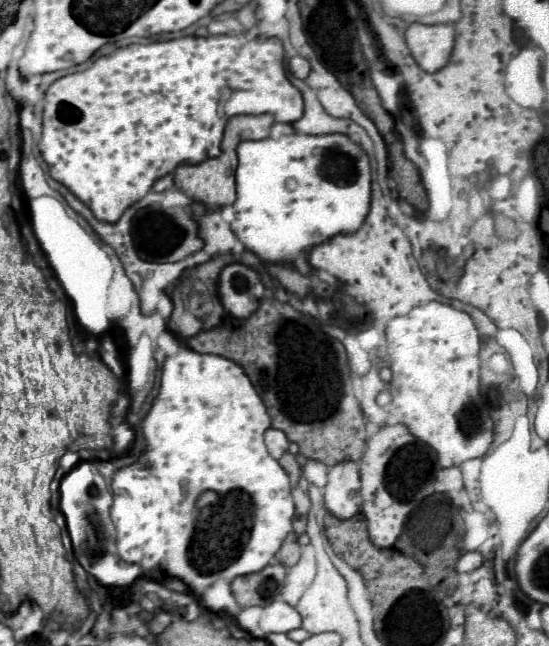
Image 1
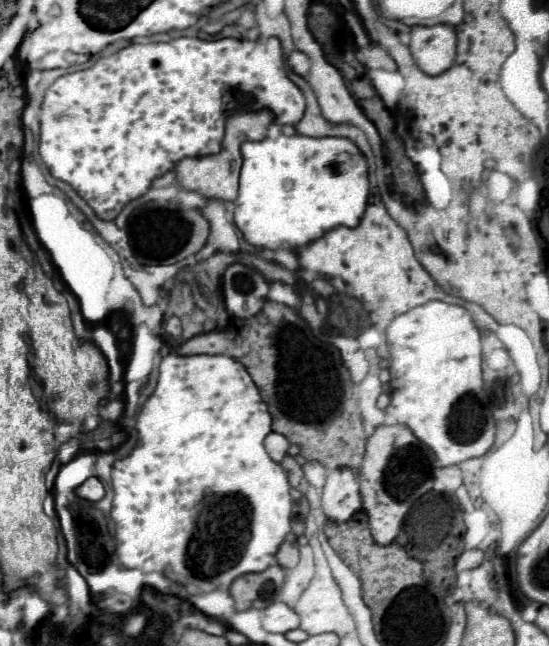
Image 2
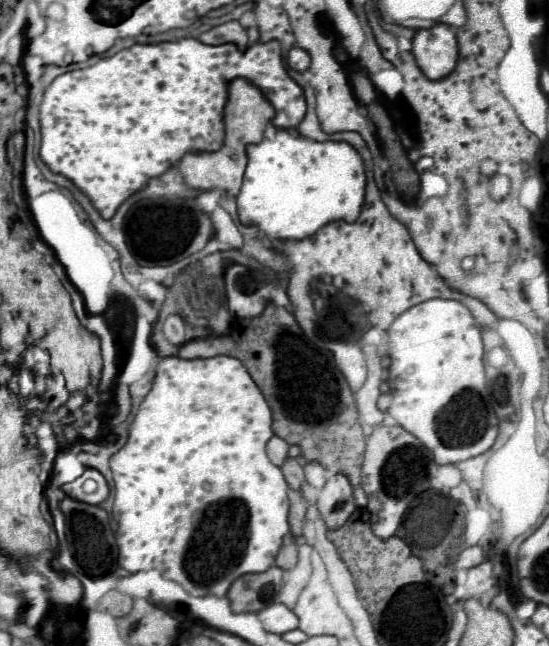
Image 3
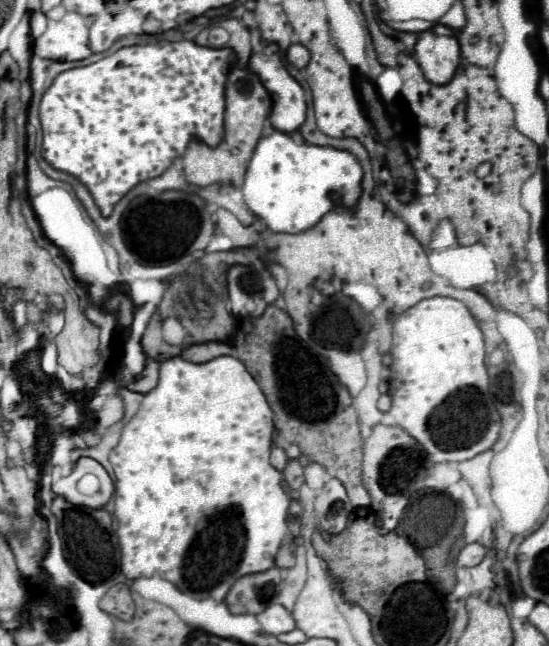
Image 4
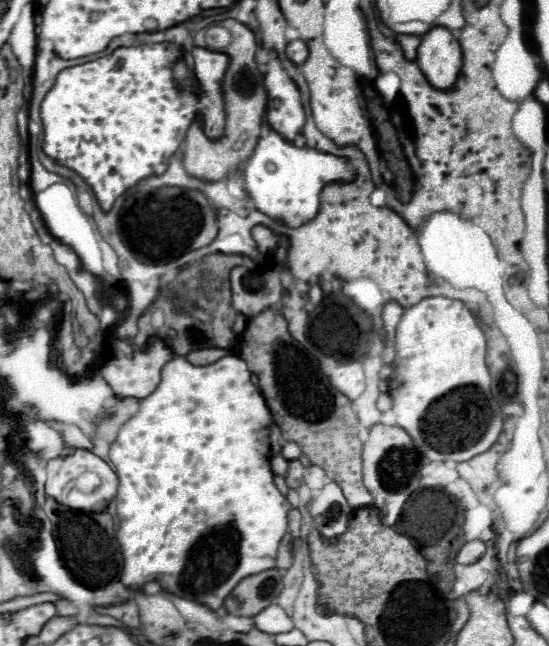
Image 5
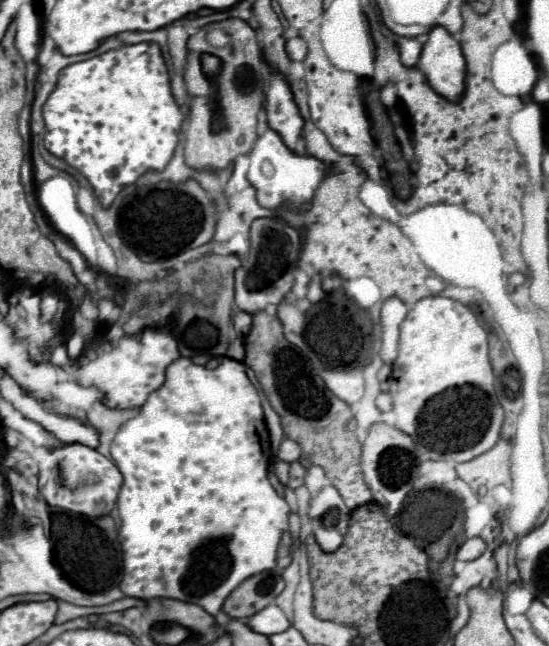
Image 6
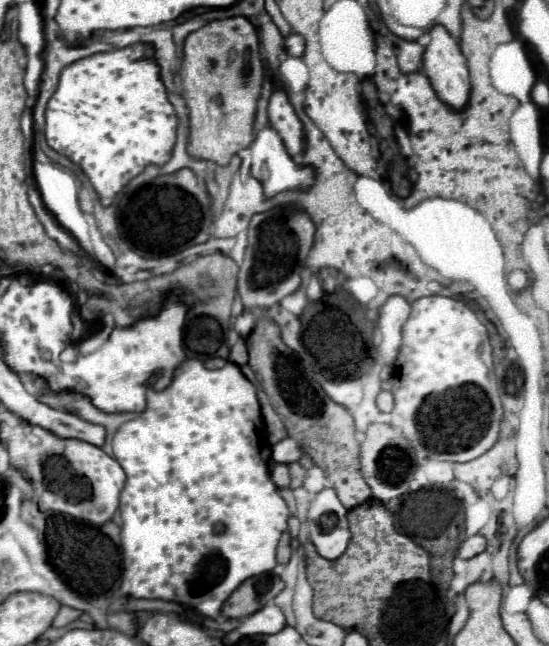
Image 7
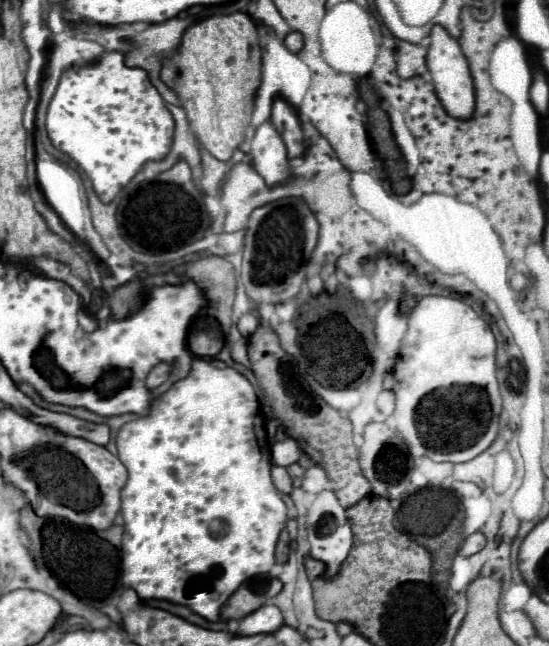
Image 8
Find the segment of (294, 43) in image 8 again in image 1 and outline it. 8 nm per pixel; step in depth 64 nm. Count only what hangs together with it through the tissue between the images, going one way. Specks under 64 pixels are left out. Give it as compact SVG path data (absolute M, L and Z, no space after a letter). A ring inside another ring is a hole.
M294 56L294 58L290 60L288 68L290 68L290 72L292 72L296 78L300 78L300 80L304 80L304 78L308 76L308 72L310 72L310 64L308 64L308 60L302 58L302 56Z

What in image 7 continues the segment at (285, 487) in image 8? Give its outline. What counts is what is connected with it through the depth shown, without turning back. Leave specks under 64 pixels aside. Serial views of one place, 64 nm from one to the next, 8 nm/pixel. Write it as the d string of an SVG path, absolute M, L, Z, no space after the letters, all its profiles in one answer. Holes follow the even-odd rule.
M274 464L272 468L272 480L278 488L288 488L290 484L290 474L288 474L288 466L286 464Z

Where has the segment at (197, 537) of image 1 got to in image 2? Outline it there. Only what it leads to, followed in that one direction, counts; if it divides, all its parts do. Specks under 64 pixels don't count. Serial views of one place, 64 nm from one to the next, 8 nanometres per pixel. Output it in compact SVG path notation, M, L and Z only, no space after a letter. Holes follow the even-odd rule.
M176 352L168 354L162 358L160 364L160 376L158 376L158 386L154 390L154 394L146 400L146 404L142 406L138 420L136 420L136 430L138 430L138 442L136 448L132 450L132 454L124 460L118 460L112 466L112 488L114 488L114 502L112 502L112 520L116 524L116 556L118 562L122 562L122 566L126 568L144 568L144 562L148 558L162 558L168 556L166 566L164 566L164 574L166 578L170 578L176 584L182 584L188 594L204 594L204 592L212 592L216 588L228 588L232 584L232 580L236 580L242 574L248 572L262 572L264 568L272 566L276 562L276 552L280 548L280 544L284 542L284 536L292 530L290 528L290 518L292 518L292 496L290 496L290 484L288 484L288 476L282 470L280 464L276 464L266 448L264 448L264 438L270 434L270 412L266 408L266 404L262 402L258 388L254 386L250 374L246 372L246 368L230 358L230 356L178 356ZM212 494L216 498L216 502L206 504L204 496Z

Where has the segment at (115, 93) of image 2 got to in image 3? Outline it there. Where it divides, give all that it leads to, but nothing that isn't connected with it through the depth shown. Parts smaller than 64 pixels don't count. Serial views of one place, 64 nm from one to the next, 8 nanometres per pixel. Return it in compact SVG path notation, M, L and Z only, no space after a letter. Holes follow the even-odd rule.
M180 38L160 44L134 44L114 56L98 60L90 68L66 72L48 86L40 106L40 158L54 174L62 174L72 180L74 186L90 198L92 206L102 214L102 218L110 220L124 200L142 190L150 178L156 178L172 168L184 154L216 152L222 148L224 104L228 96L228 84L234 78L246 78L262 94L266 94L276 110L276 128L296 128L302 122L306 114L304 92L284 68L278 40L264 44L256 42L244 52L238 50L236 44L206 46L196 38Z

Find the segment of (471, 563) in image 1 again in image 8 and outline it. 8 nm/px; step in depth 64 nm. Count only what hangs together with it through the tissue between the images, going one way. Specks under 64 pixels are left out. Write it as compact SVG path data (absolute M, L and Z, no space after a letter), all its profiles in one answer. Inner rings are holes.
M476 532L476 534L472 534L472 536L468 536L468 538L464 540L464 544L462 544L462 548L460 548L460 554L462 554L462 556L472 556L472 554L480 552L484 546L486 546L486 536L480 534L480 532Z

